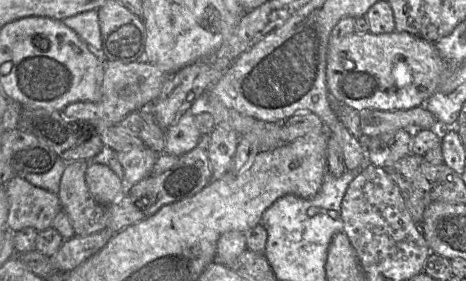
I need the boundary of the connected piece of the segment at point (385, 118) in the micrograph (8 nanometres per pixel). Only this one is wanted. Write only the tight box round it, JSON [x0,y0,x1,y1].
[360,106,437,136]

